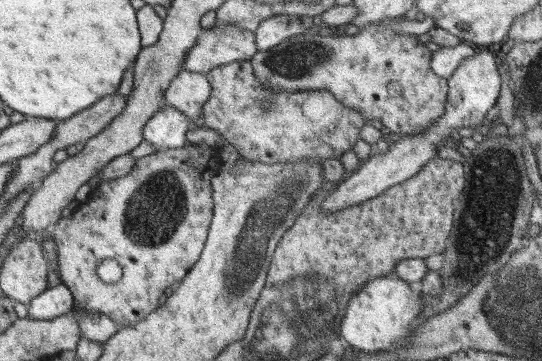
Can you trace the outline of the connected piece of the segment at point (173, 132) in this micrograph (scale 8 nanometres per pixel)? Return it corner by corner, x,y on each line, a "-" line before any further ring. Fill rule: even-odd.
164,104
143,127
143,139
148,140
156,151
182,148
188,144
186,131
193,128
191,119
178,108

